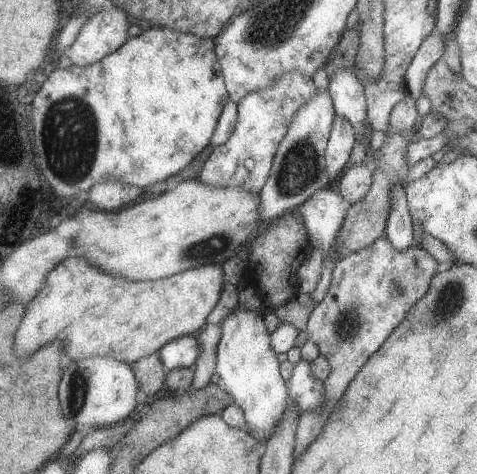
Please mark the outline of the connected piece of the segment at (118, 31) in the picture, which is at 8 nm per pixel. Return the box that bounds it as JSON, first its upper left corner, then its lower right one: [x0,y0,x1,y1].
[67,4,127,66]

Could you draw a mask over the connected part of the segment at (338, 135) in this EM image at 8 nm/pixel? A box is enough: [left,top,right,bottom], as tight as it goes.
[324,117,355,184]

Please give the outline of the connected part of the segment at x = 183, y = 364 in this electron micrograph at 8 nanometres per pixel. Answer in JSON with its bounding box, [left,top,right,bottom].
[158,336,199,371]

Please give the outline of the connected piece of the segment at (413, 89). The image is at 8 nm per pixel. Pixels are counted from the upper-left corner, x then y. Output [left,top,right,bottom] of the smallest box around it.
[404,30,445,101]

